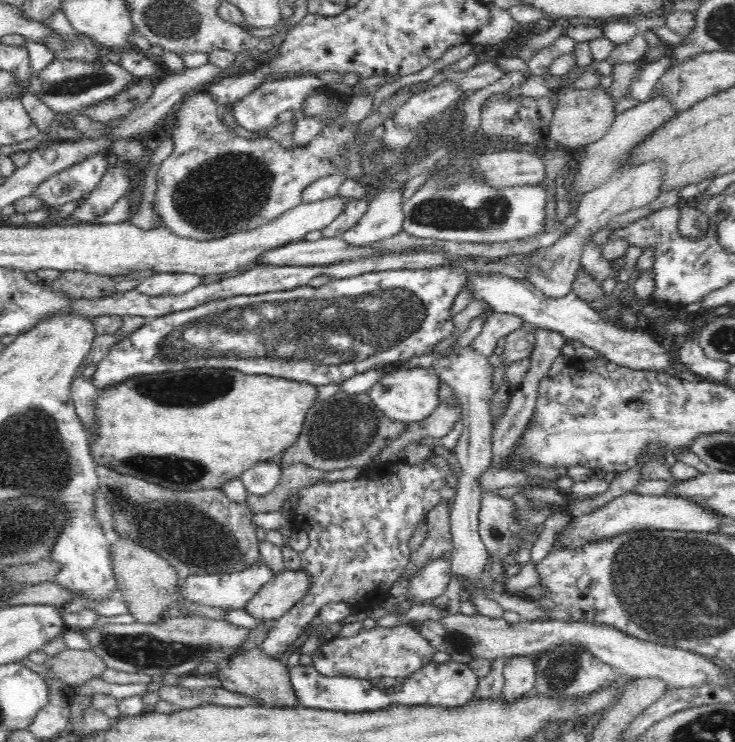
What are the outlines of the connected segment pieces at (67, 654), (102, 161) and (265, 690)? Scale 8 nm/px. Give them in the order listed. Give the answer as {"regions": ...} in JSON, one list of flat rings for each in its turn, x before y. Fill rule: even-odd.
{"regions":[[[66,648,52,657,44,657,42,661,50,672,73,689,92,678,101,677,107,667,92,650]],[[98,154,78,161,74,166,58,172,41,182,34,192,48,207,62,206,90,194,105,175,111,154]],[[258,645,250,646,250,648,244,646,238,652,234,652,232,660,226,662,226,665,220,669,217,676,221,680,221,686,227,691,253,698,253,700,259,700,264,706,299,706,287,665,272,656,268,656]]]}

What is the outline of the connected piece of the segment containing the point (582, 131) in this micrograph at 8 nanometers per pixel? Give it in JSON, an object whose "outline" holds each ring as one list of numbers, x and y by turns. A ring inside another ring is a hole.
{"outline":[[600,85,581,90,564,87,559,89,556,95,557,104,549,128,550,140,562,144,562,146,578,148,606,136,616,116,616,113,614,113,616,102,609,97,606,88,600,87]]}

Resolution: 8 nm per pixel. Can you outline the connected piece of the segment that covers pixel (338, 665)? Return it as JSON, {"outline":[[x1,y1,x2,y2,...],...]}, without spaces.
{"outline":[[409,623,384,628,376,625,373,628,359,630,352,637,334,637,322,645,312,655,312,665,324,676,351,676,366,680,372,678,400,678,410,676,422,665,432,662,436,654,434,648,426,638,413,629]]}

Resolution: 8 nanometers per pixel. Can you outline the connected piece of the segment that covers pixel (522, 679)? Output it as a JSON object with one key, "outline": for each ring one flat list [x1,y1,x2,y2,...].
{"outline":[[532,655,508,657,504,664,505,685,501,697,514,702,532,692,536,682,536,657]]}

